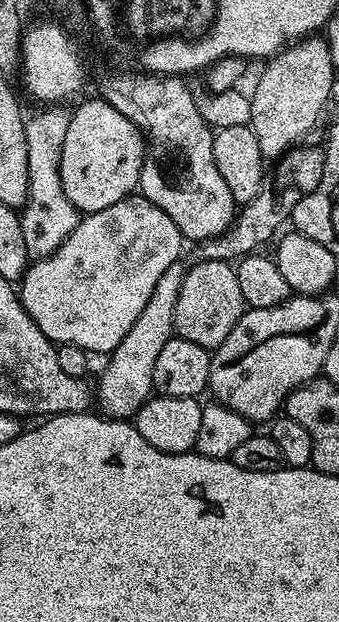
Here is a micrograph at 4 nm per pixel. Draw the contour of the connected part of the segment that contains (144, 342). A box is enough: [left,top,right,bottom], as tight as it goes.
[95,259,189,420]

